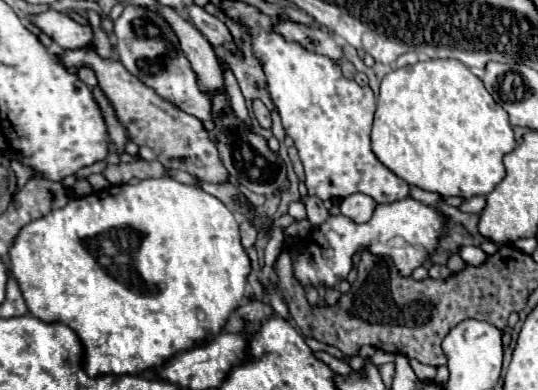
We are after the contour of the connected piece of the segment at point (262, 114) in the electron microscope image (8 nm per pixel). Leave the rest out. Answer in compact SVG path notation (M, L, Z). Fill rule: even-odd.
M255 100L255 102L253 102L253 112L255 112L255 118L257 118L257 122L259 122L261 128L271 128L271 114L269 114L269 110L263 106L263 102Z

